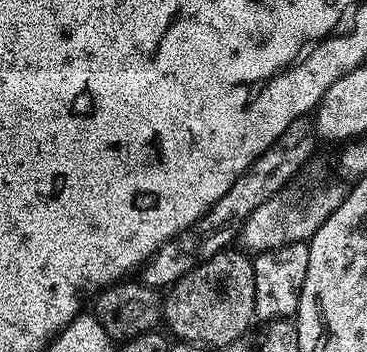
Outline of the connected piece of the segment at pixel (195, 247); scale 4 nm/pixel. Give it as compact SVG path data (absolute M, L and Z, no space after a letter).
M303 117L292 120L288 129L284 129L284 133L276 137L270 148L247 171L240 173L240 177L236 177L232 189L228 189L228 193L224 193L224 197L216 201L211 211L203 215L193 227L183 231L178 238L170 239L164 245L160 245L154 258L146 260L140 271L141 282L155 289L169 289L176 281L180 281L180 277L187 275L194 267L199 267L206 259L211 259L217 251L229 248L230 238L233 235L235 238L242 222L253 211L260 209L264 201L268 201L268 197L280 193L280 189L286 187L287 183L311 162L310 150L317 143L320 143L320 139L315 132L313 118Z

